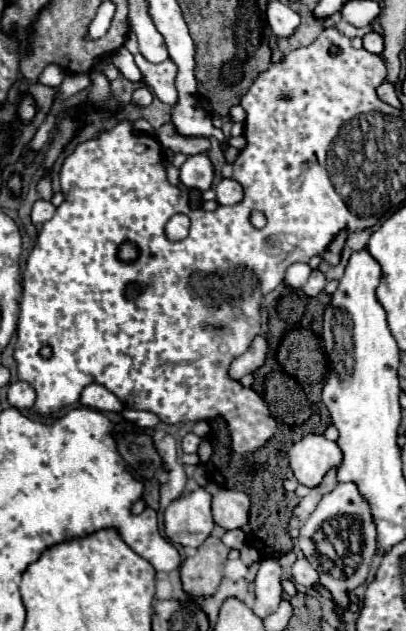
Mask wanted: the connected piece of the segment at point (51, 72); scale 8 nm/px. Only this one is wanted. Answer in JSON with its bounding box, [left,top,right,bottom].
[39,64,65,86]

